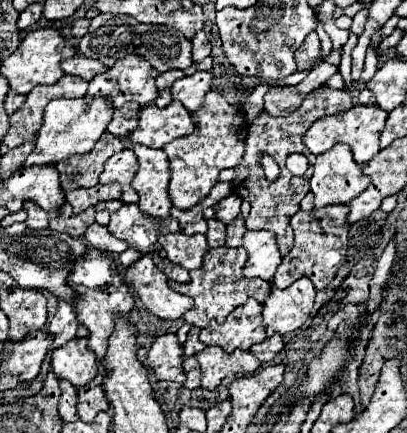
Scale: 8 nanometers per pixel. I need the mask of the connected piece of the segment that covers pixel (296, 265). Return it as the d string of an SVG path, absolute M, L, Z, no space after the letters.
M335 204L327 205L325 209L311 209L311 211L297 211L291 217L291 227L295 231L295 245L293 249L283 257L273 285L279 289L289 287L299 277L309 277L315 285L315 289L325 289L333 277L337 275L337 269L345 261L347 255L347 231L349 225L345 223L345 217L349 213L349 207Z

